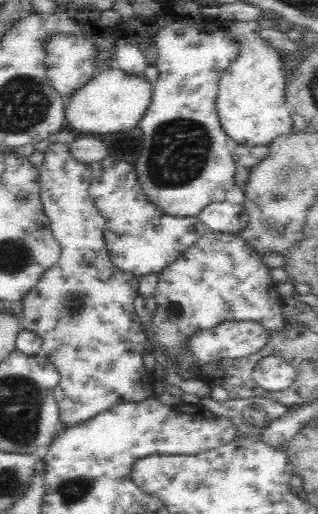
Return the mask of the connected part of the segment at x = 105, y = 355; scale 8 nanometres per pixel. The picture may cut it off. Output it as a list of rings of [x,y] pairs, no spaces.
[[[51,144],[43,156],[44,161],[39,167],[41,201],[52,224],[52,233],[61,248],[56,265],[48,269],[34,289],[21,300],[21,325],[23,329],[39,334],[43,341],[39,356],[48,358],[58,370],[60,379],[53,389],[53,396],[59,407],[61,424],[70,427],[104,413],[112,405],[138,403],[153,397],[150,388],[157,379],[152,373],[146,372],[142,364],[142,356],[150,349],[134,308],[141,277],[118,269],[110,261],[103,240],[105,219],[88,193],[91,180],[89,165],[70,157],[66,145]]]

